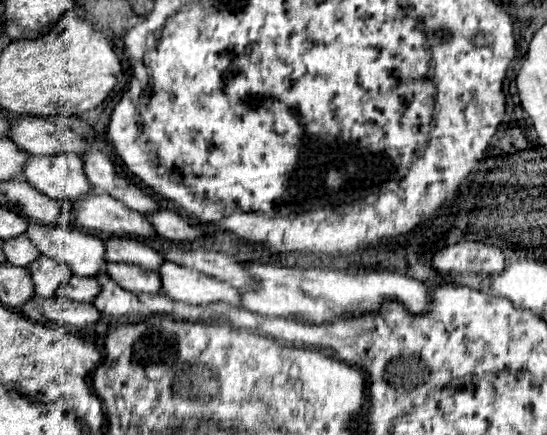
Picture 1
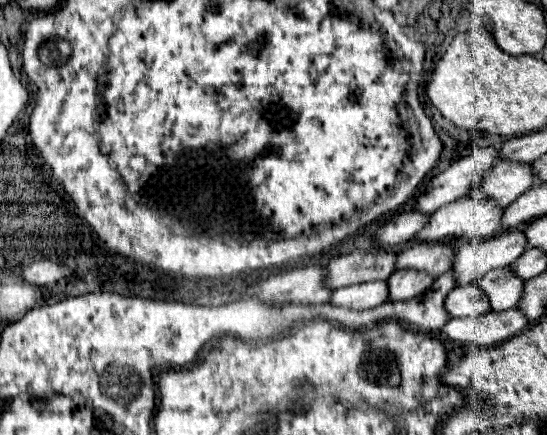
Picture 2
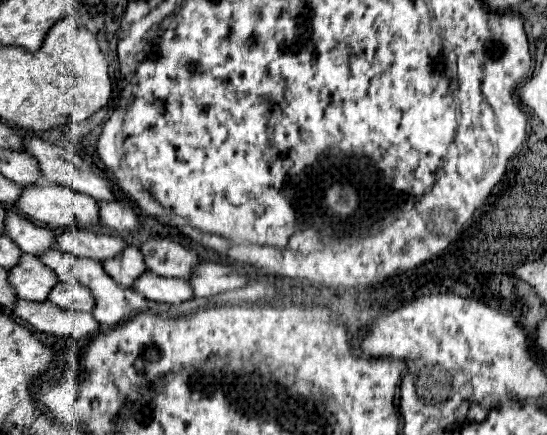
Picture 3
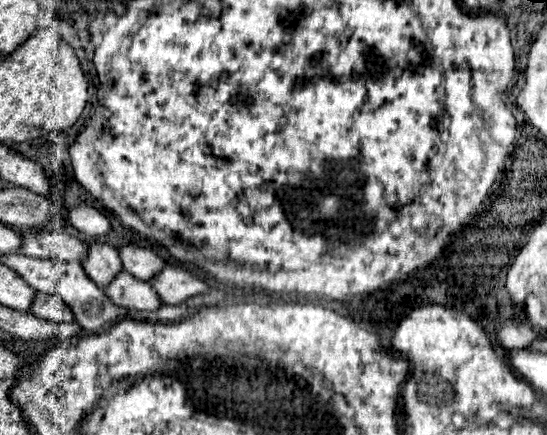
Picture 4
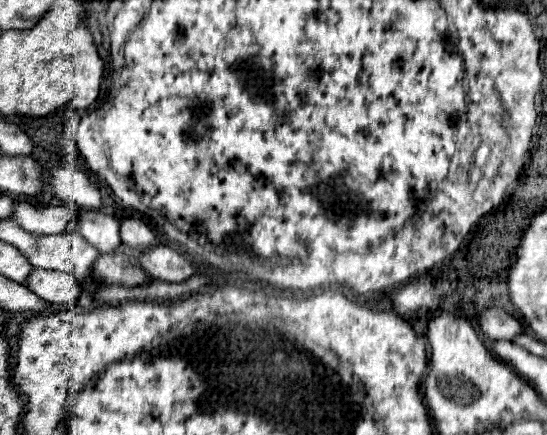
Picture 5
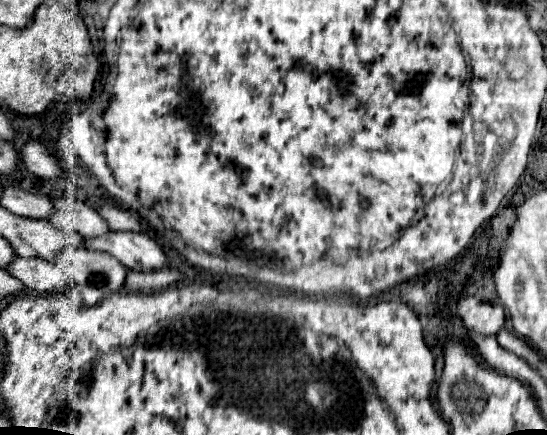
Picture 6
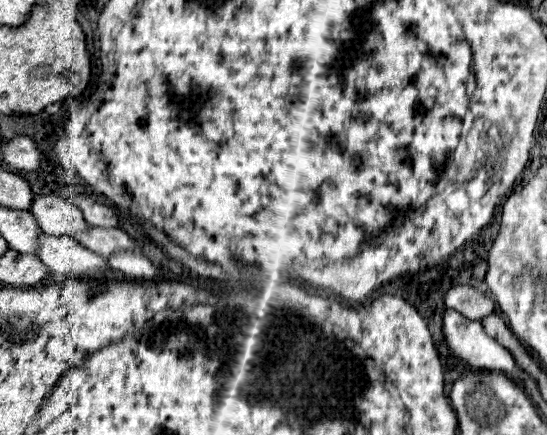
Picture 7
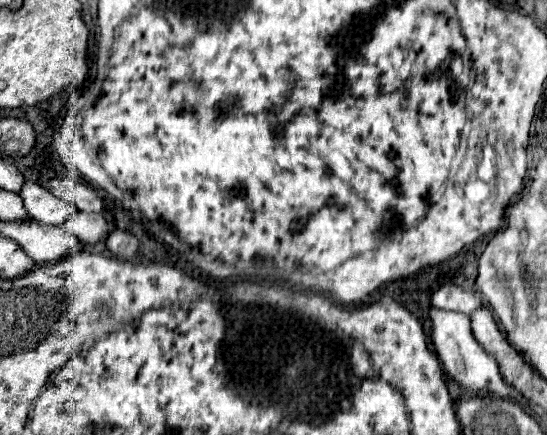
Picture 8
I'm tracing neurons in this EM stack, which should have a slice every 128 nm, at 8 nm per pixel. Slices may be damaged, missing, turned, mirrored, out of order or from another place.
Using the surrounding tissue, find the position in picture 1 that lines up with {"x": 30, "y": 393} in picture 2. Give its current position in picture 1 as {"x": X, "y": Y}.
{"x": 504, "y": 383}

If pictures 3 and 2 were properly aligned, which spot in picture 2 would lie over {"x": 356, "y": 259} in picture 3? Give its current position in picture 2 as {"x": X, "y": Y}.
{"x": 190, "y": 259}

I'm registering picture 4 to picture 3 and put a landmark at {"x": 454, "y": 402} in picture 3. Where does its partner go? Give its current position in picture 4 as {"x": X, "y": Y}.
{"x": 445, "y": 407}

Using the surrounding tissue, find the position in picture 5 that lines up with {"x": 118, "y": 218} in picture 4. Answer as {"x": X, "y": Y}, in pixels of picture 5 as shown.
{"x": 132, "y": 204}

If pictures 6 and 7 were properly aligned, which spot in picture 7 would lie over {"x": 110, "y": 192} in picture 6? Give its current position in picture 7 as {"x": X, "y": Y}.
{"x": 109, "y": 197}

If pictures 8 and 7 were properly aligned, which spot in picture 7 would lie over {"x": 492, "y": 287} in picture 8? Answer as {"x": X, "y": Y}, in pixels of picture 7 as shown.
{"x": 493, "y": 282}

